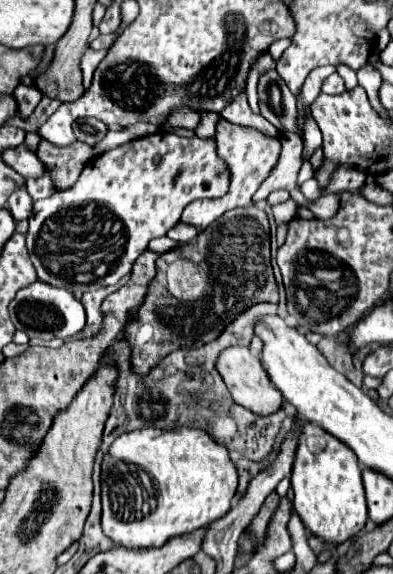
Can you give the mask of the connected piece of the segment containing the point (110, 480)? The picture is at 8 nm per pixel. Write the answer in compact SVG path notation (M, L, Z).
M141 428L133 432L121 434L111 446L109 452L103 456L101 464L101 502L103 502L103 516L101 516L101 528L103 532L119 546L125 548L161 548L169 538L183 536L189 532L195 532L195 528L205 528L211 522L225 516L231 508L231 500L237 490L237 470L229 458L229 452L221 448L221 444L215 444L207 432L199 432L195 428L177 428L177 430L159 430L159 428Z

